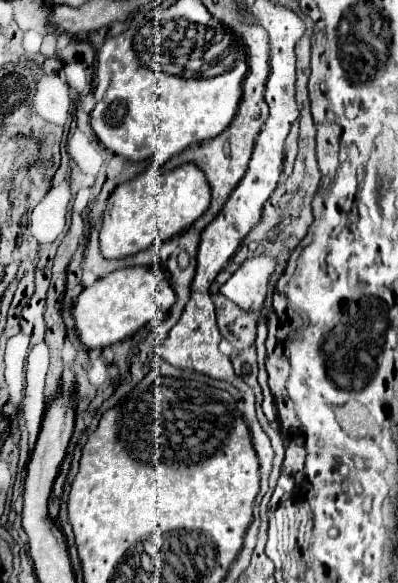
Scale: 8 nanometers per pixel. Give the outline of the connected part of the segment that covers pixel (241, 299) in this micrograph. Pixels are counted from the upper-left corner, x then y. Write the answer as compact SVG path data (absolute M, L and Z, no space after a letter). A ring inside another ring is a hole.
M269 254L247 258L241 268L219 288L223 296L245 310L261 310L267 294L267 284L275 272L277 260Z

